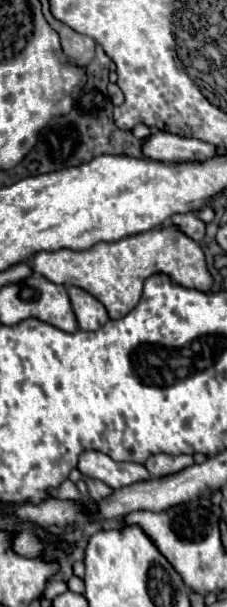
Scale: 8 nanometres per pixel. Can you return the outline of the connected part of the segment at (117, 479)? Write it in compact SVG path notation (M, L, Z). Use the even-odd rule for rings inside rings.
M83 451L79 455L77 469L91 479L99 479L111 489L119 489L137 481L149 479L145 465L139 463L117 463L101 451Z

